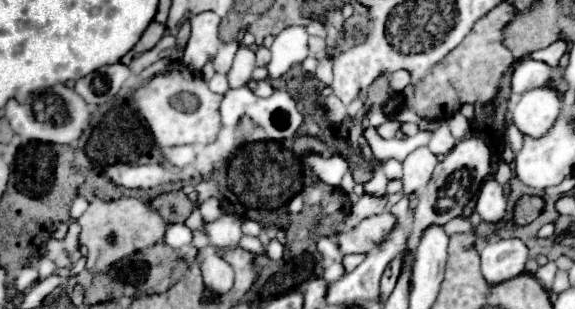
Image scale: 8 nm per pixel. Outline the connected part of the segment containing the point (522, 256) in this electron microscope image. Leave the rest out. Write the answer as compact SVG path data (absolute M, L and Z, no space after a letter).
M516 237L498 239L480 249L480 259L484 279L494 285L524 273L524 265L528 261L528 247Z

